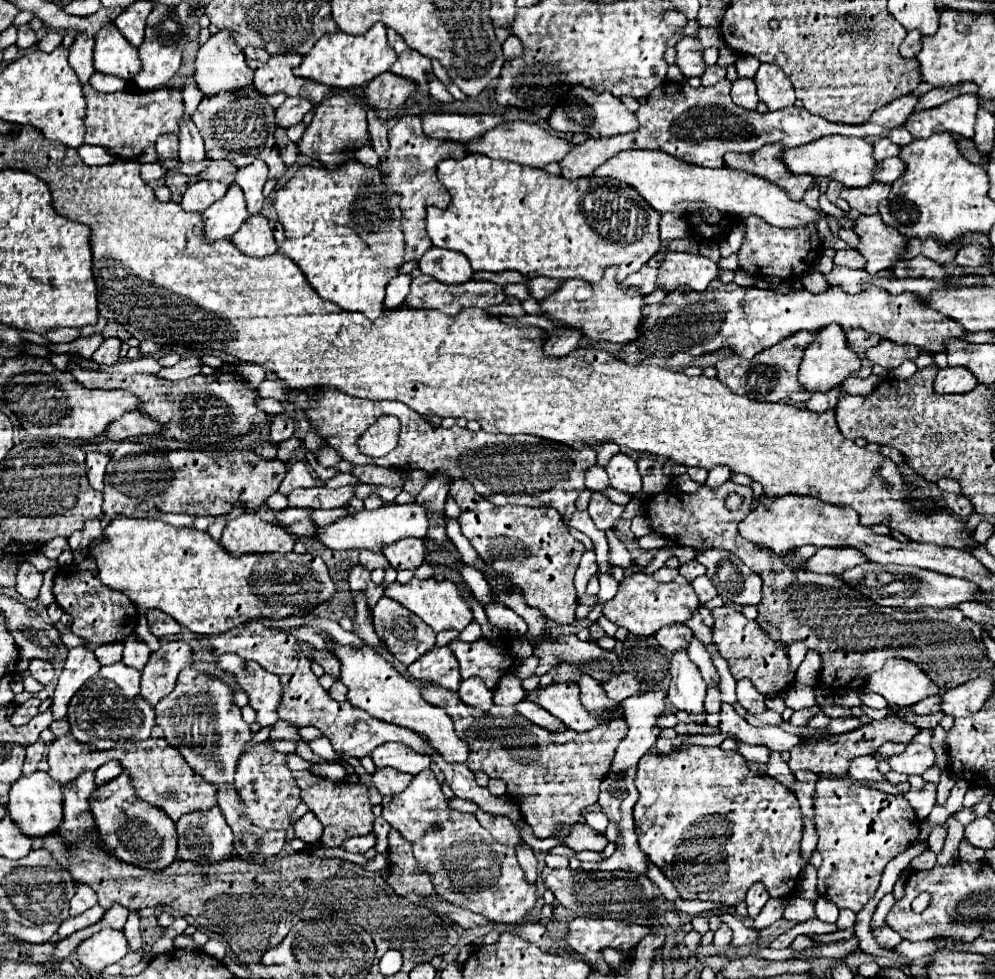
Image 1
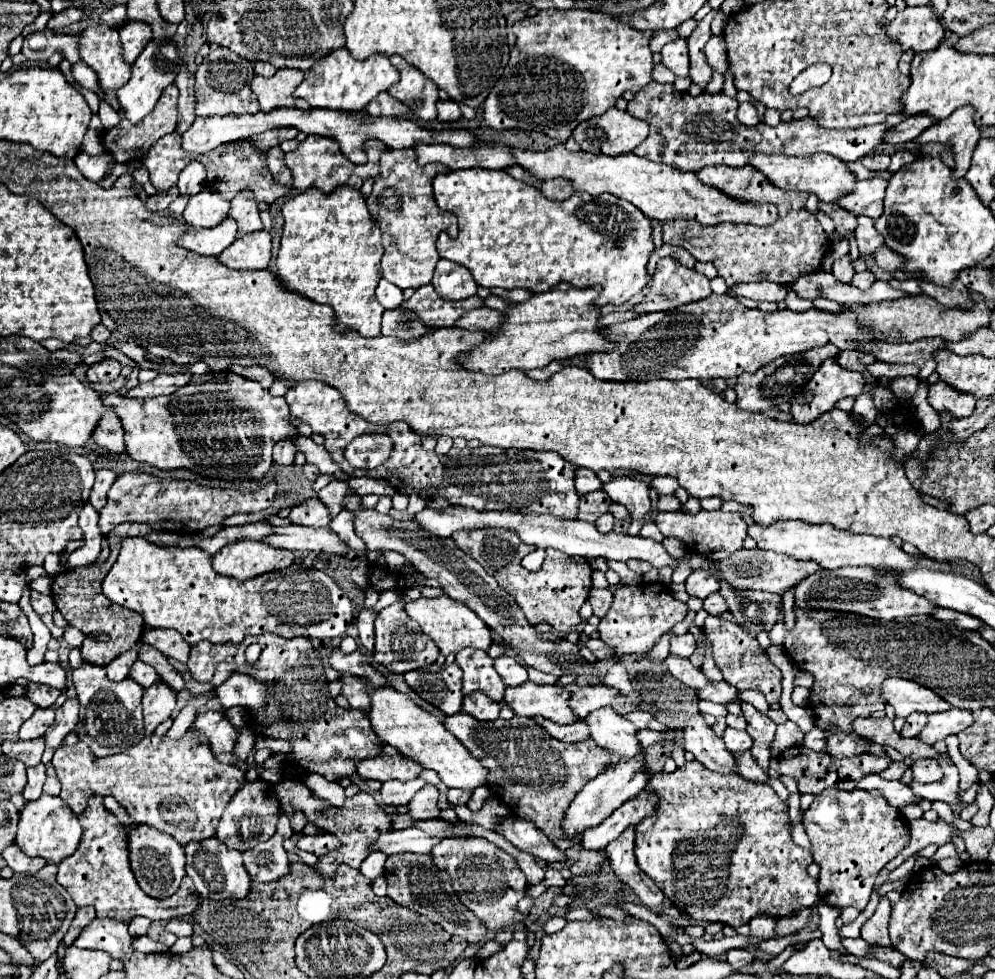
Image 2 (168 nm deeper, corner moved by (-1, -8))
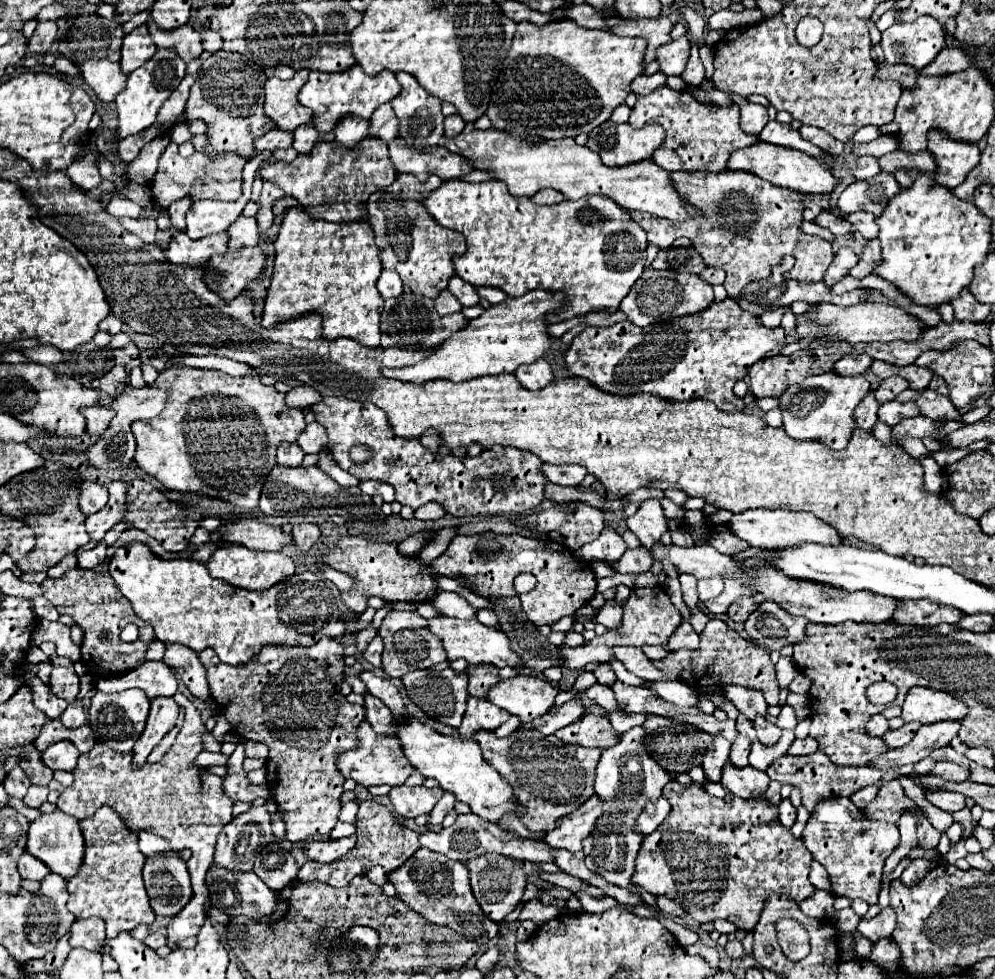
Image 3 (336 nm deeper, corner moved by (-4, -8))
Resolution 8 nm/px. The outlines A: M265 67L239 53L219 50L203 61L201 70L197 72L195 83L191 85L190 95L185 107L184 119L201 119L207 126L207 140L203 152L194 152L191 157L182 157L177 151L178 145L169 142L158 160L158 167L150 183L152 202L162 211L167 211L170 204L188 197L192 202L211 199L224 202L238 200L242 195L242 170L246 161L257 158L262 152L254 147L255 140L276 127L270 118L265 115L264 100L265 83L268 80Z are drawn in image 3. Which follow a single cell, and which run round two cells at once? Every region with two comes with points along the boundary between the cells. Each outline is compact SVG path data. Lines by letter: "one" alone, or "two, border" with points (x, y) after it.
A: two, border (201, 153), (211, 158), (225, 153), (234, 153), (246, 160)

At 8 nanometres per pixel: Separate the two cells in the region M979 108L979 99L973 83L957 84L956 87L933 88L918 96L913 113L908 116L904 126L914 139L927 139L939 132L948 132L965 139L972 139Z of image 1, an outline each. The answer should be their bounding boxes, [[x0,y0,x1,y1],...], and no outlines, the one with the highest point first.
[[914,83,974,112],[904,93,979,139]]

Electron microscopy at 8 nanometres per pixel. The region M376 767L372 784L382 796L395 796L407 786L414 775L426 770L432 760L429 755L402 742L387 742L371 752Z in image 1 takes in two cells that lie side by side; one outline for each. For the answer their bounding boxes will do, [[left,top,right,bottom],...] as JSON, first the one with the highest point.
[[371,742,431,775],[372,768,414,796]]

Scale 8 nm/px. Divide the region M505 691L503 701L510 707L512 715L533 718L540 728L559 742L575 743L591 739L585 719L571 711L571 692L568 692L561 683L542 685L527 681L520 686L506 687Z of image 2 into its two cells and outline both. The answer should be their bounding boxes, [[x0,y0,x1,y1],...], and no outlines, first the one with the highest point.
[[503,681,581,726],[533,716,591,743]]

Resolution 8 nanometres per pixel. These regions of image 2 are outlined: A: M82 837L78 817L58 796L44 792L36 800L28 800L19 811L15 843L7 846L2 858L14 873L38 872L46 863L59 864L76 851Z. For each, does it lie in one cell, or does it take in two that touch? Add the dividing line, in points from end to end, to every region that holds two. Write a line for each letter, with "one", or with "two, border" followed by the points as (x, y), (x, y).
A: two, border (14, 843), (28, 855), (44, 858), (47, 862)

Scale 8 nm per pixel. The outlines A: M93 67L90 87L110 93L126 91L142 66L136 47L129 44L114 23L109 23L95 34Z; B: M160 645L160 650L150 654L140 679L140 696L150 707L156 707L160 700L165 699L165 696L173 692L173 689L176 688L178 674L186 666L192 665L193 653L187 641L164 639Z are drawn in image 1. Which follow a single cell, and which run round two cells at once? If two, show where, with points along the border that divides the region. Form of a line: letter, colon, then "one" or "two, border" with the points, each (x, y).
A: two, border (94, 71), (116, 75), (129, 83)
B: one

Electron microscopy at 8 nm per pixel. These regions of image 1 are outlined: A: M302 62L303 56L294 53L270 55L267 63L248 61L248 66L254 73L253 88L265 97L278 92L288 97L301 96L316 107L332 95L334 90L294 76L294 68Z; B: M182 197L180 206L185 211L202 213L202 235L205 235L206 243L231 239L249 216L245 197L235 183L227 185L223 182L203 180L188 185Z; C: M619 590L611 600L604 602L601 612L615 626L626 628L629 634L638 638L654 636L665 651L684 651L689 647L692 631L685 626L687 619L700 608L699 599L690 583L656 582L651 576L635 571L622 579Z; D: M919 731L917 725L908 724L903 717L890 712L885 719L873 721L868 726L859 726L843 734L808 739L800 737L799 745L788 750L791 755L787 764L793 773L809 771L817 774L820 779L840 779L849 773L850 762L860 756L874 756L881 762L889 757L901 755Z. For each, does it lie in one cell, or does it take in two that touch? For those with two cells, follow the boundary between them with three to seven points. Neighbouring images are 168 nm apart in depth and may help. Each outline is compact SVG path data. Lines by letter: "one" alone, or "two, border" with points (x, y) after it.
A: one
B: two, border (228, 185), (225, 194), (201, 212)
C: two, border (683, 623), (669, 623), (661, 627), (653, 635)
D: two, border (906, 744), (901, 742), (885, 742), (874, 755)

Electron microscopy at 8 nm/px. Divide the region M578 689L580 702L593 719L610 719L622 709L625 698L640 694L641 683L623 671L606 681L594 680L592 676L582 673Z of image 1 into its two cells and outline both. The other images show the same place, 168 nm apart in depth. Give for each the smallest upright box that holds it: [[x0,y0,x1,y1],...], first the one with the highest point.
[[601,671,641,703],[578,673,622,719]]

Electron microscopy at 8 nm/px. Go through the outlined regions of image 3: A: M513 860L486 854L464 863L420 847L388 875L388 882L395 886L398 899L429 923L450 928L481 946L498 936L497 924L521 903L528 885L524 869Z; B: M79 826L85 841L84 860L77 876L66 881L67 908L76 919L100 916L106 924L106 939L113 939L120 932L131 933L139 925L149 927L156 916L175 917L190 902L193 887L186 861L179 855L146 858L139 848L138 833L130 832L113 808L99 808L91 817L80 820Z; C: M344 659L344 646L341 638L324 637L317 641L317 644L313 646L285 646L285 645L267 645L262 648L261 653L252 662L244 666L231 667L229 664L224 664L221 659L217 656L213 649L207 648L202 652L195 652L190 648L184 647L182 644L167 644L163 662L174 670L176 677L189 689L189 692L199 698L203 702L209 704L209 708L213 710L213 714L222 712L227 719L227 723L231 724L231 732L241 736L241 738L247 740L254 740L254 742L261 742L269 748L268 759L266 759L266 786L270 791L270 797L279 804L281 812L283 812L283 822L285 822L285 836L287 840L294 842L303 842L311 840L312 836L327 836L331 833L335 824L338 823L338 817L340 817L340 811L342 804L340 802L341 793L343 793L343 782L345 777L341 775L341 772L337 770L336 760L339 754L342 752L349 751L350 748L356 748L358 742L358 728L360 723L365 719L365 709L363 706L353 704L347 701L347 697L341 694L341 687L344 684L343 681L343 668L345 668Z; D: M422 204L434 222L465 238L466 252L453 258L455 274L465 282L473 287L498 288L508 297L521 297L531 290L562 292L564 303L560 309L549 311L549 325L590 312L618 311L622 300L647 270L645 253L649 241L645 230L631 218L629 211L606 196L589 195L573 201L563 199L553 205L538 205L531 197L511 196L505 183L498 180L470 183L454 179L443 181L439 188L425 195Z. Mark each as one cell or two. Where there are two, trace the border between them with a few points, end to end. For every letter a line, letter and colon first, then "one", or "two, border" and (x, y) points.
A: two, border (467, 863), (472, 893), (481, 910), (497, 923)
B: two, border (146, 858), (141, 876), (149, 905), (156, 915)
C: two, border (198, 653), (197, 657), (205, 670), (210, 696), (220, 711)
D: one

